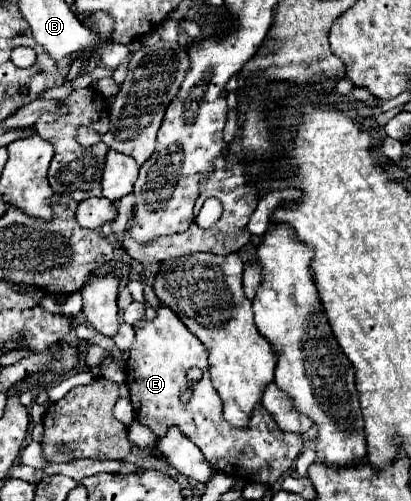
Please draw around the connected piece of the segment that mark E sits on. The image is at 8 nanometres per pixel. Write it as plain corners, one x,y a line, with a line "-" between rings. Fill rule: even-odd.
159,305
153,321
139,321
135,325
135,341
127,359
127,387
131,391
131,403
135,417
155,435
163,435
167,427
177,425
205,455
207,463
221,473
227,473
245,483
275,483
285,471
291,469
293,459
303,449
303,439
297,433
279,433
275,421
265,409
255,411
247,429
231,429
221,415
221,399
209,381
207,349
191,335
191,331
179,321
179,317
167,307
-
199,367
203,371
201,381
189,381
187,371
-
193,387
189,403
179,401
179,391

